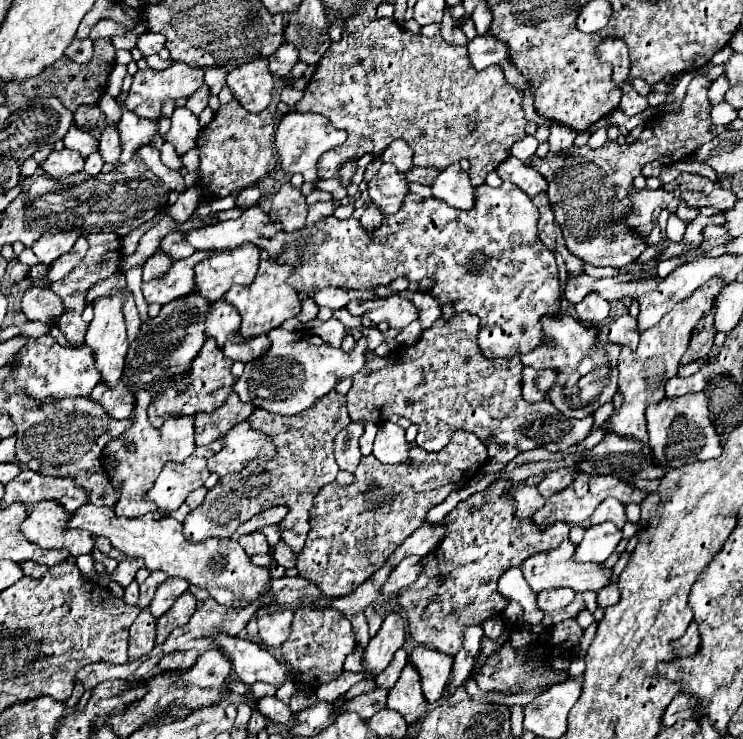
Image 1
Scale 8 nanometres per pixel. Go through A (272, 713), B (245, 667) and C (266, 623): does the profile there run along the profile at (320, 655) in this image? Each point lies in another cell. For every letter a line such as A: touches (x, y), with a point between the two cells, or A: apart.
A: apart
B: touches (285, 662)
C: touches (290, 631)

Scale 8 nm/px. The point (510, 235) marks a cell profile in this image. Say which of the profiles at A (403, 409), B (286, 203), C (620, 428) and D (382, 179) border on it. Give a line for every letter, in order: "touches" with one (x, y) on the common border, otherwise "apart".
A: touches (477, 339)
B: touches (281, 227)
C: apart
D: touches (400, 208)

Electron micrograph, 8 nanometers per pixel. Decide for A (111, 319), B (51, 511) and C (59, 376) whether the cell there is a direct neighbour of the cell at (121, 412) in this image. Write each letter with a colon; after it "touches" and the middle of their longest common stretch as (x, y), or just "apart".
A: touches (109, 385)
B: apart
C: touches (94, 386)

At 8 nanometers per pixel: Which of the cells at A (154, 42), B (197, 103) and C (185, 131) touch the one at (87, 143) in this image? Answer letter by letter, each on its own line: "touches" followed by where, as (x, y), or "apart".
A: apart
B: apart
C: apart

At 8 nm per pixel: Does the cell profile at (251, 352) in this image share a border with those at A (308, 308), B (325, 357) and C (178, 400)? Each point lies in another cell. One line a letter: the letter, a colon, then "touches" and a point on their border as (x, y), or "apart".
A: apart
B: touches (262, 354)
C: touches (226, 356)

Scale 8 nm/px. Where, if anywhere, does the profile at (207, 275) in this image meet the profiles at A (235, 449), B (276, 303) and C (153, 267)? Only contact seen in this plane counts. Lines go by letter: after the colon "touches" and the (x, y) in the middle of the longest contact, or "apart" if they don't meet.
A: apart
B: touches (244, 285)
C: apart

